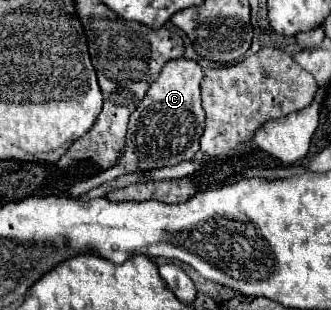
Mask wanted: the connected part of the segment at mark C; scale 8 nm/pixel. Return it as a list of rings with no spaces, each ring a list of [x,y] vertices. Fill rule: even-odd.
[[[173,59],[165,63],[161,75],[151,83],[145,99],[129,117],[127,141],[119,151],[115,165],[93,177],[75,183],[69,187],[69,195],[77,197],[93,187],[113,181],[115,177],[135,171],[149,171],[161,167],[173,167],[181,161],[189,161],[199,151],[199,137],[203,135],[205,127],[205,113],[201,107],[199,83],[203,79],[203,71],[197,61],[191,59]],[[167,137],[177,137],[177,141],[167,141]]]

